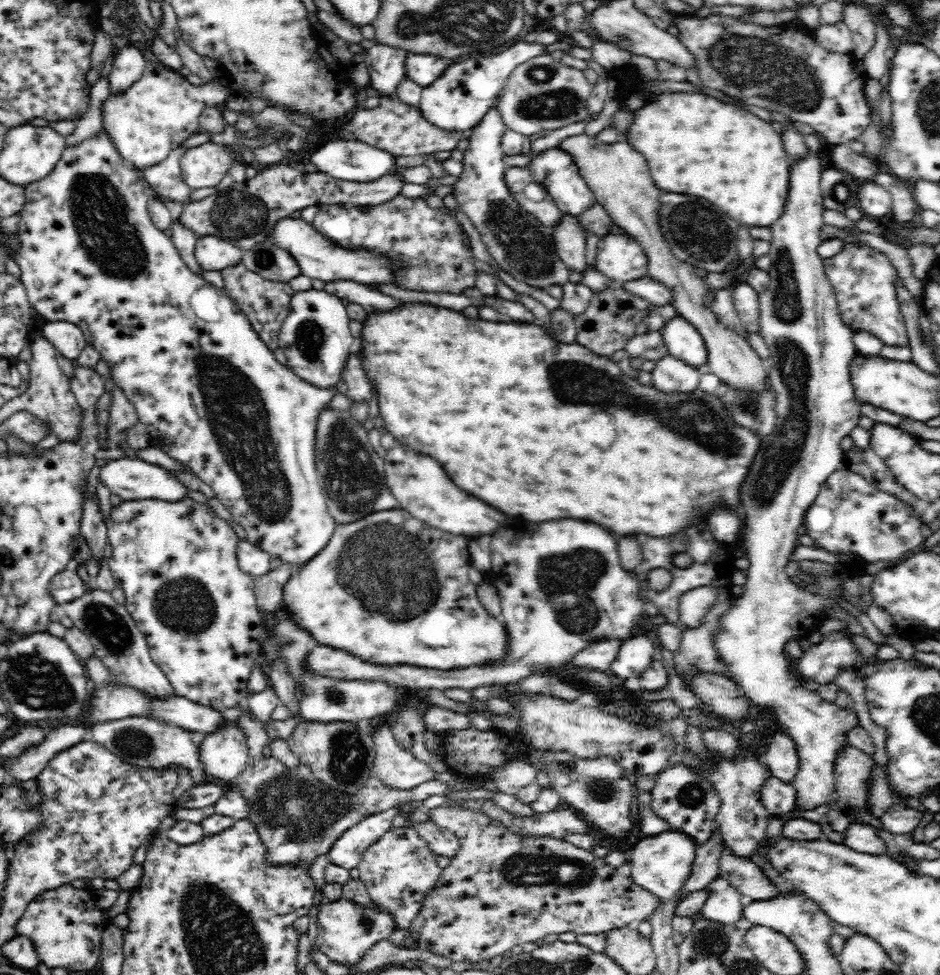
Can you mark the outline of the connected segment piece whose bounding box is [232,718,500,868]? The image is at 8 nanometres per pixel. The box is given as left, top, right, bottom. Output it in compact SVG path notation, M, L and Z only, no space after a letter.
M250 718L236 720L248 742L248 764L244 772L234 780L232 792L242 792L250 806L250 822L256 826L262 842L268 848L266 858L272 864L298 864L310 868L312 860L318 854L328 854L328 850L334 846L334 842L348 830L360 824L364 818L372 814L390 814L396 812L400 804L406 804L410 800L426 800L428 796L448 796L450 792L472 792L472 790L486 790L492 794L498 794L498 786L494 780L486 778L458 778L454 780L454 786L442 780L428 780L422 782L410 790L400 790L394 786L384 784L376 774L366 782L366 786L356 794L340 794L334 792L324 782L318 782L308 766L300 764L296 770L288 770L278 758L268 758L262 754L266 732L260 722L252 722Z

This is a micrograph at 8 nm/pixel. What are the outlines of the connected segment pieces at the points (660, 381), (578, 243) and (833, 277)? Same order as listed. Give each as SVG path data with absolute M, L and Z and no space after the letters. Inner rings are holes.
M664 356L656 362L656 368L652 370L652 390L660 394L692 394L700 386L700 374L698 368L674 358Z
M566 216L566 220L562 220L562 224L554 228L554 246L568 270L580 274L588 270L586 232L578 226L578 218Z
M860 238L856 242L848 242L842 246L838 254L824 260L826 276L834 288L838 310L842 320L854 330L864 330L874 336L878 336L884 344L892 346L908 346L908 332L906 322L902 316L902 308L896 294L896 280L898 270L890 262L890 258L876 250L866 246Z

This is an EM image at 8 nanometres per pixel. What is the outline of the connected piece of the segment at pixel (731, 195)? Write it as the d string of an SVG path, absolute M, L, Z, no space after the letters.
M660 92L660 94L656 94L654 98L650 98L650 94L646 96L646 100L650 100L650 102L646 102L642 108L638 108L636 112L634 112L634 120L632 120L632 124L626 128L626 136L624 136L624 142L626 144L630 144L636 152L640 152L640 154L644 154L644 158L646 158L646 164L648 164L648 168L650 168L650 176L654 178L654 182L656 182L656 186L658 188L662 188L662 190L666 190L666 192L676 192L676 194L690 194L690 196L698 196L698 198L704 198L704 200L708 200L708 202L712 202L712 204L716 204L722 212L726 212L730 218L734 218L734 220L738 220L742 226L772 226L782 214L784 214L784 210L782 210L782 204L786 204L784 200L786 200L786 196L788 196L788 176L790 176L790 164L788 164L788 158L786 158L786 152L784 152L784 142L782 142L782 138L774 132L774 128L770 126L770 124L766 124L764 120L760 120L760 118L756 118L754 114L750 114L750 112L742 112L742 110L736 110L736 108L732 108L730 104L724 104L724 102L718 102L716 98L712 98L712 96L704 96L702 92Z

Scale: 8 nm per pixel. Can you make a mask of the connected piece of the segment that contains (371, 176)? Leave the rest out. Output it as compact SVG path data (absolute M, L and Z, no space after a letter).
M328 140L322 142L316 152L310 156L310 162L318 168L318 172L330 174L338 180L350 180L350 182L372 182L382 176L388 176L390 170L396 166L394 156L390 152L378 150L364 142L350 142L350 140Z

